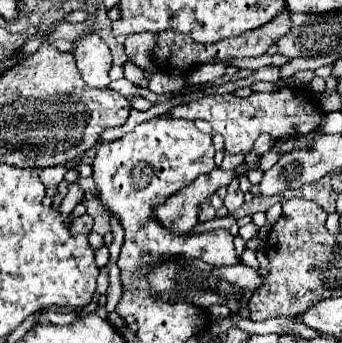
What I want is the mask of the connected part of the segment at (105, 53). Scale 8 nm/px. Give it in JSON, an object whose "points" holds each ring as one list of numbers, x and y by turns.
{"points":[[97,33,75,41,73,55,77,59,81,77,89,87,107,87,109,85,111,51]]}

